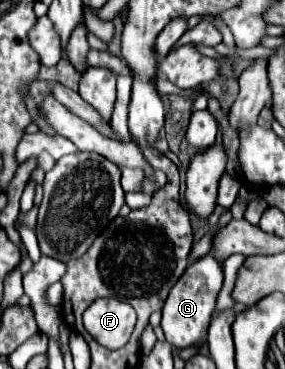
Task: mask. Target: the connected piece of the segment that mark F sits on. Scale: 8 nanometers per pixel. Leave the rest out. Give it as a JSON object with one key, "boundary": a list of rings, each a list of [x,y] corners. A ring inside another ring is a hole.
{"boundary":[[[96,300],[84,312],[84,326],[98,344],[116,350],[130,340],[136,326],[136,312],[120,300]]]}

